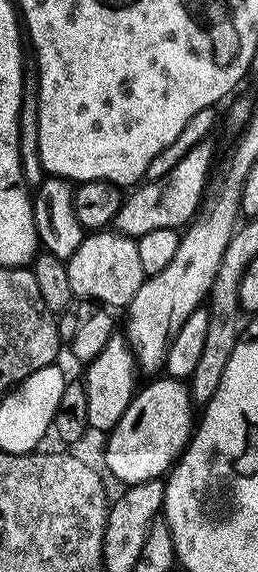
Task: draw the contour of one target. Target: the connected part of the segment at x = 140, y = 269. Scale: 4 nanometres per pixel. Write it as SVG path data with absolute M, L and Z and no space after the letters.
M103 229L87 234L79 248L66 260L66 268L74 296L79 300L95 299L98 305L110 309L125 308L132 297L136 297L136 289L140 289L148 277L144 265L140 265L137 238L124 235L117 229Z

